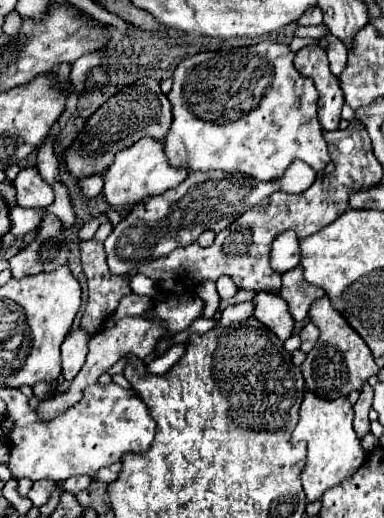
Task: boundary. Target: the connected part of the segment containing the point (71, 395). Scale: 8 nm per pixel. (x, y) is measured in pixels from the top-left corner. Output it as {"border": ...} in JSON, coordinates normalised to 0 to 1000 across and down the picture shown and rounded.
{"border":[[[354,610],[354,614],[318,614],[318,618],[307,618],[302,629],[292,629],[286,637],[255,641],[255,645],[234,656],[234,680],[229,680],[229,687],[224,687],[224,703],[214,707],[214,714],[208,714],[208,718],[198,722],[198,730],[188,734],[188,745],[182,745],[167,761],[156,761],[156,764],[146,764],[146,768],[135,768],[135,772],[115,772],[115,776],[99,784],[99,799],[109,799],[109,807],[141,807],[141,799],[156,799],[156,795],[167,792],[167,784],[182,784],[182,780],[193,780],[203,768],[214,768],[214,753],[219,753],[224,745],[255,737],[255,730],[260,730],[271,718],[281,718],[313,691],[328,691],[328,687],[380,691],[380,687],[401,676],[406,660],[411,660],[417,653],[427,653],[427,649],[438,649],[438,641],[427,637],[427,629],[411,629],[411,625],[401,625],[401,622],[380,622],[380,618],[365,614],[365,610]]]}

